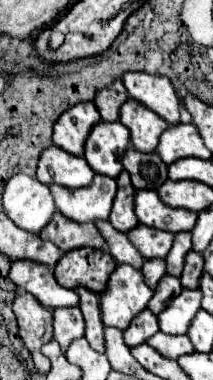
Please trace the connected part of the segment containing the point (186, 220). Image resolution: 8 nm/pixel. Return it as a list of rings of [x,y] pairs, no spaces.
[[[139,190],[135,196],[135,214],[141,224],[153,226],[159,230],[169,230],[173,234],[193,228],[197,214],[189,210],[175,210],[163,204],[155,190]]]

